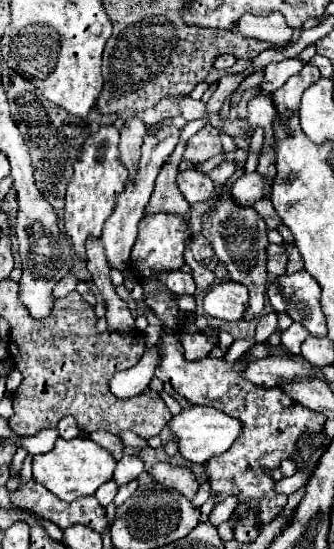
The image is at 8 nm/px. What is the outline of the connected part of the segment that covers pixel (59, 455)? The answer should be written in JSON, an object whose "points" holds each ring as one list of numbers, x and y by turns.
{"points":[[56,439,56,445,52,451,42,453,42,455,34,455,32,457,32,479,34,483,44,485,48,491,52,491,58,499,62,501,74,501,78,497,84,495,94,495,94,491,106,483,108,479,112,479,116,461,112,459,112,455,98,447,94,441,90,439]]}

